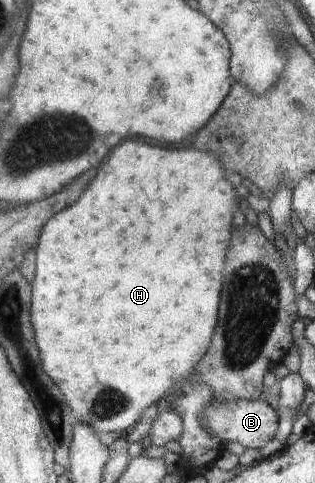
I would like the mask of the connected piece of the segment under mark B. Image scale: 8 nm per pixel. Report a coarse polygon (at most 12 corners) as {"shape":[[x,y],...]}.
{"shape":[[259,400],[216,402],[201,423],[210,436],[262,449],[278,411]]}

